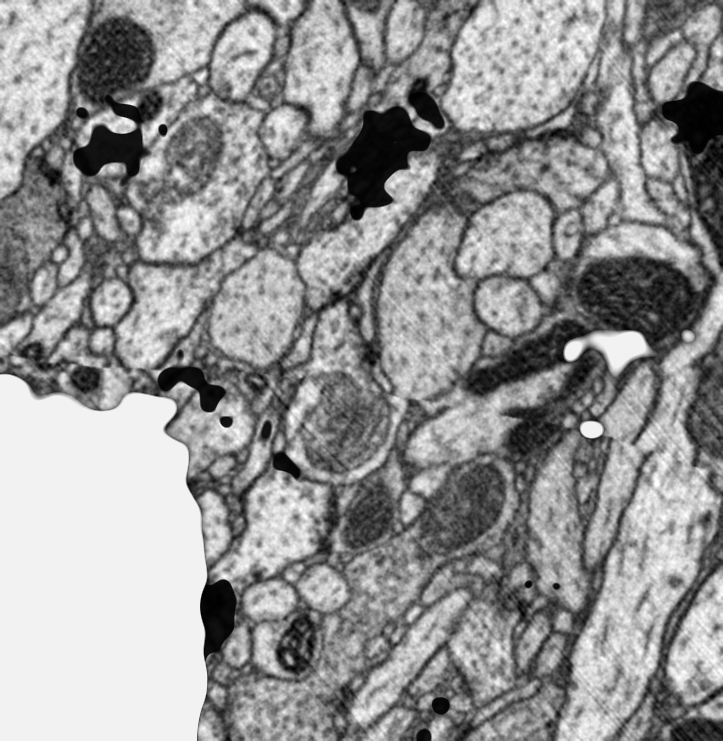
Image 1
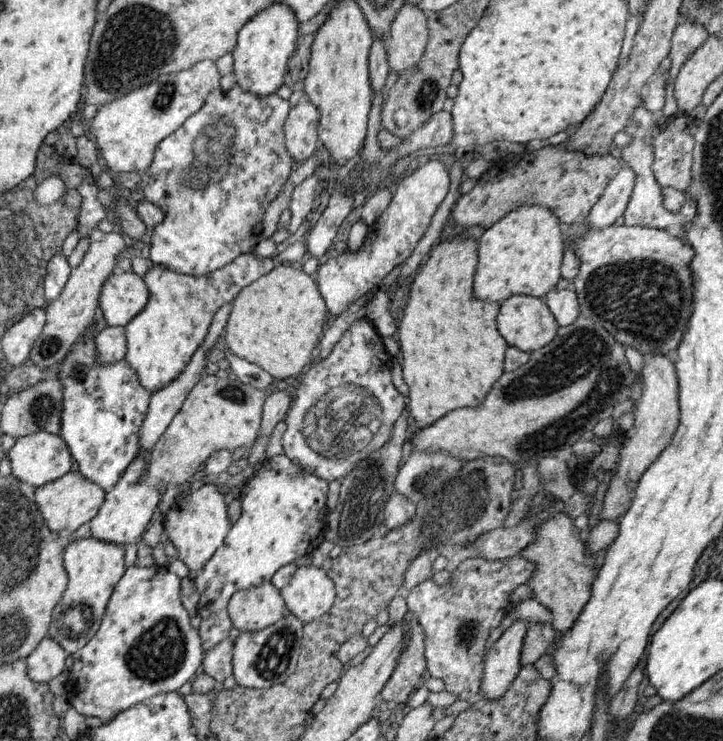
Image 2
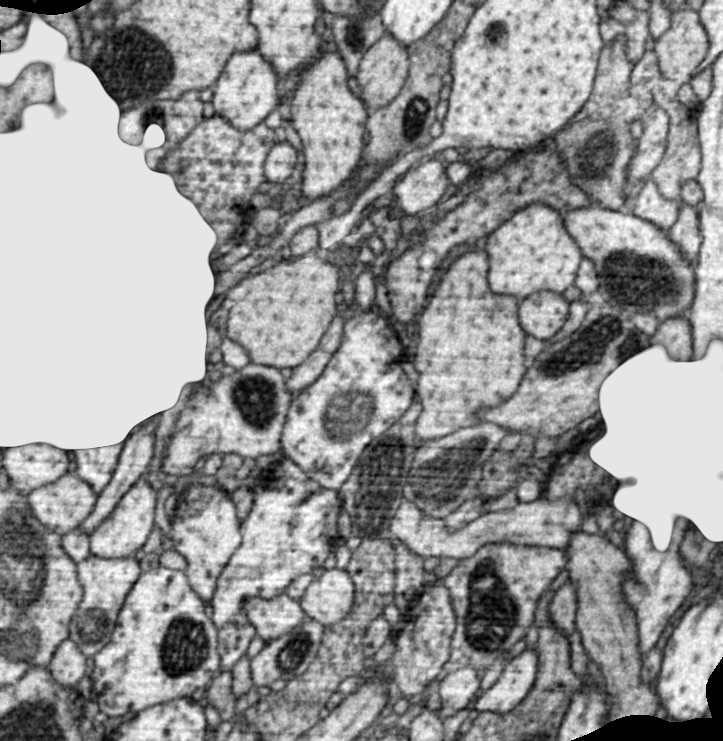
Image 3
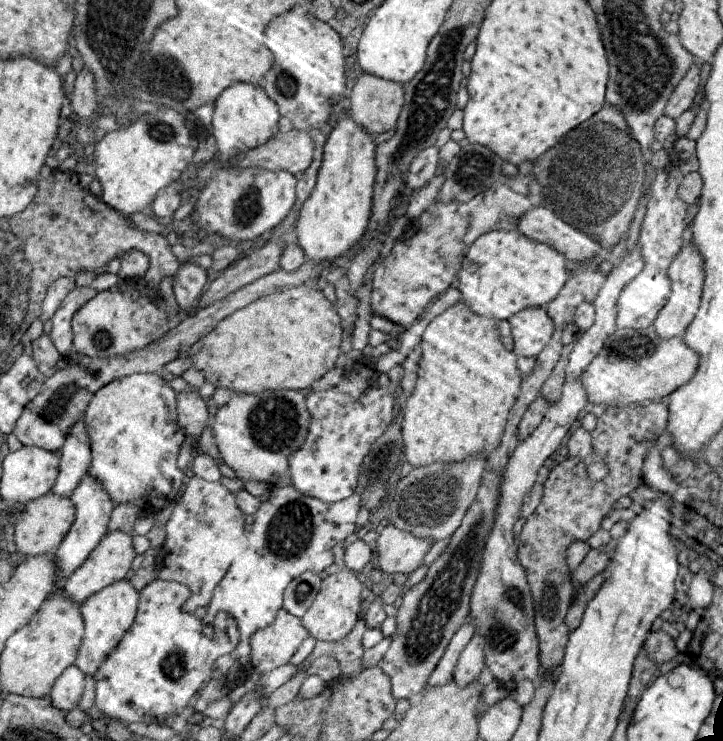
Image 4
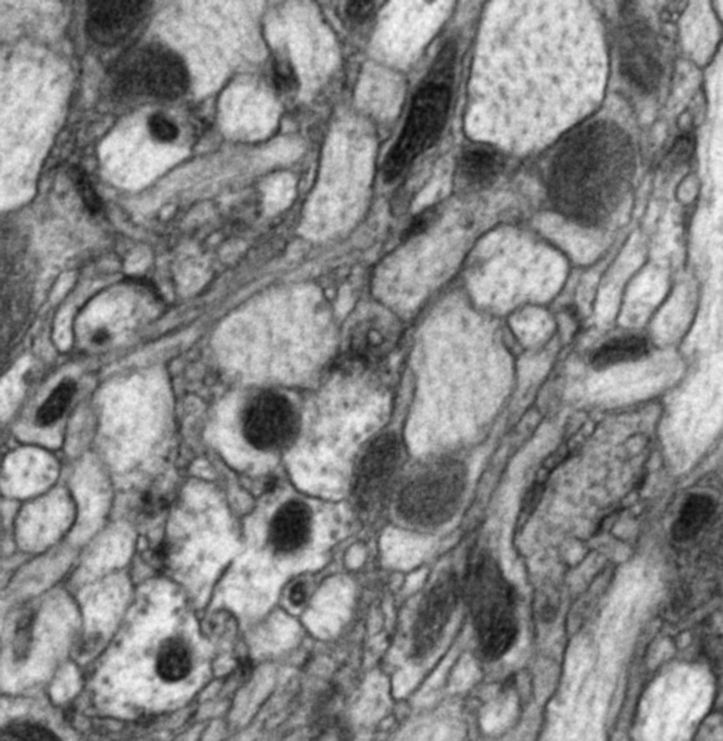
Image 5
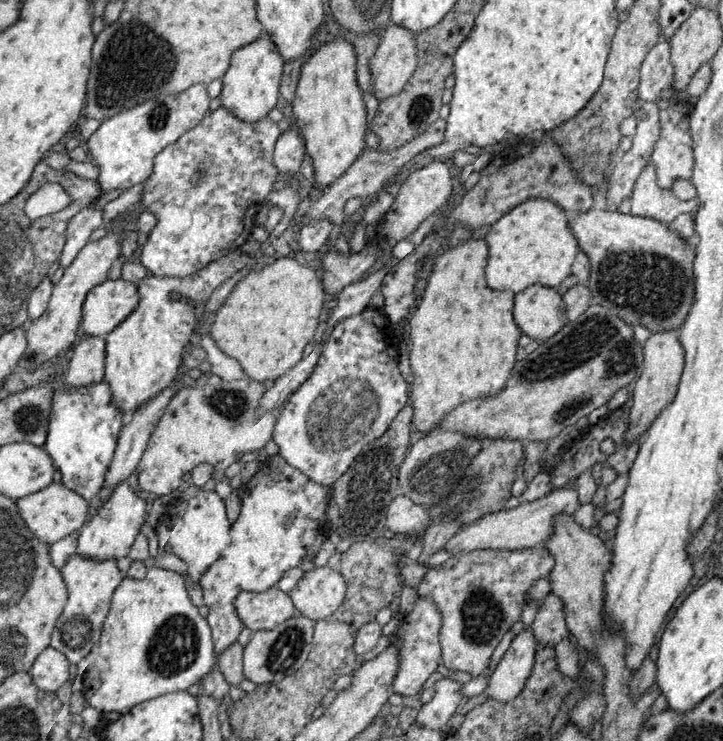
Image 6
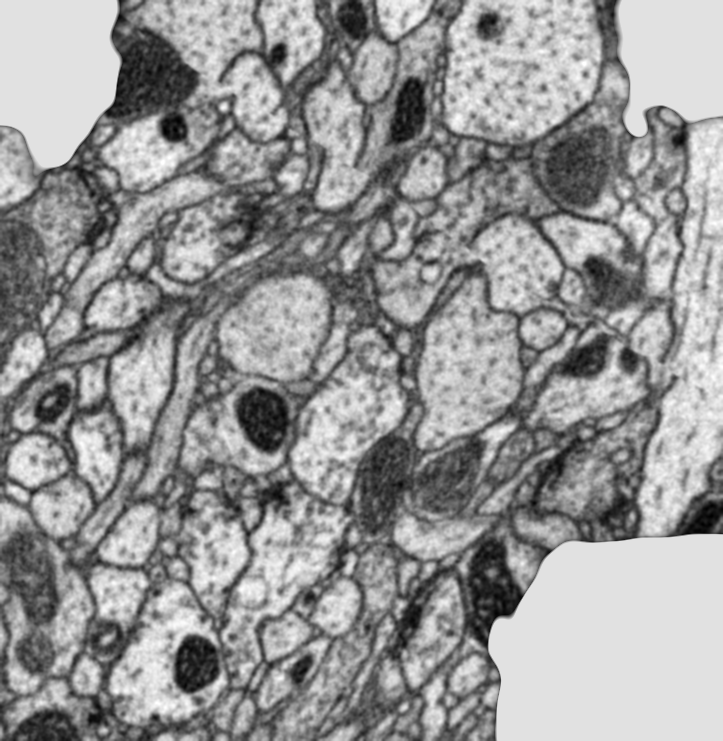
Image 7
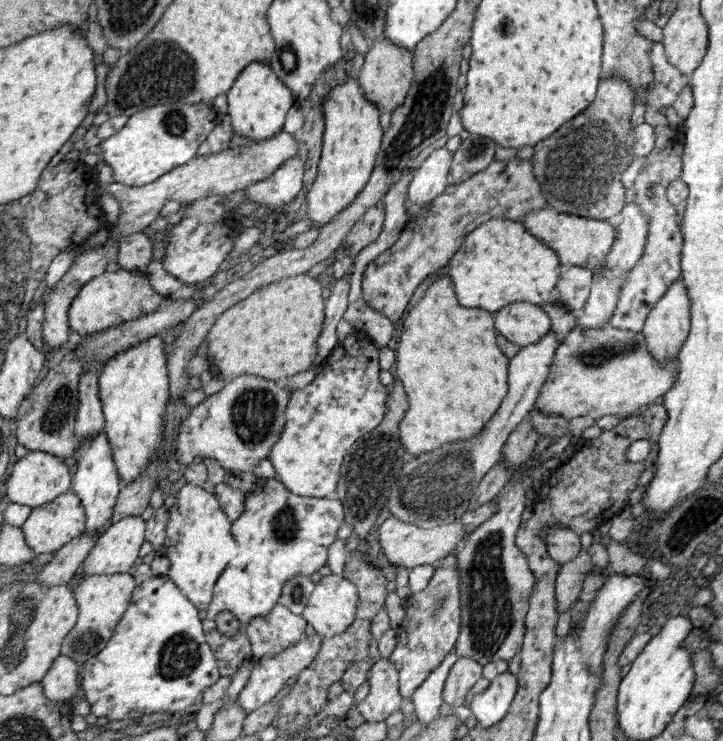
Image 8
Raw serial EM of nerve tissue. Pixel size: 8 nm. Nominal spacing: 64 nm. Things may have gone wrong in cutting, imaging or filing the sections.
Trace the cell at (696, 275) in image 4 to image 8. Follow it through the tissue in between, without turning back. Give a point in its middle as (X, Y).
(668, 329)

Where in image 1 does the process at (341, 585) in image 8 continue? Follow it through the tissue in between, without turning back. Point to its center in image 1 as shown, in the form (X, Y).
(322, 588)

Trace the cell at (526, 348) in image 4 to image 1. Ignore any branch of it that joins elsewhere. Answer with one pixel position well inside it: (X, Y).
(506, 304)

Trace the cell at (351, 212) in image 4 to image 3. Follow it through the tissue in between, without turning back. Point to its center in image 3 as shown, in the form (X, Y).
(330, 118)

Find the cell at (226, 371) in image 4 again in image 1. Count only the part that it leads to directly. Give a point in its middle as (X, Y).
(253, 317)

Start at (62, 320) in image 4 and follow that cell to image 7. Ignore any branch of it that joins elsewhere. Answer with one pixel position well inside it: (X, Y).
(140, 213)

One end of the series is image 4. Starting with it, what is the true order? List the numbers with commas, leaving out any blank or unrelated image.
4, 5, 8, 7, 3, 6, 2, 1

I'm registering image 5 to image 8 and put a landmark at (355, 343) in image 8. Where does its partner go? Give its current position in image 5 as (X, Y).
(363, 342)

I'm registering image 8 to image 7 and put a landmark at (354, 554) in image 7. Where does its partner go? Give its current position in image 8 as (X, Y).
(340, 550)

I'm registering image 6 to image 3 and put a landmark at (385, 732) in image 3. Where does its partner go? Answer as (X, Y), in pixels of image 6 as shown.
(379, 731)

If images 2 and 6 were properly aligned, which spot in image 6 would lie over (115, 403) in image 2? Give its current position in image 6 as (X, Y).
(96, 412)

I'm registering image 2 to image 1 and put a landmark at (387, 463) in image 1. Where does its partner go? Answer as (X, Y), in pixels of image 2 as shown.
(377, 458)

